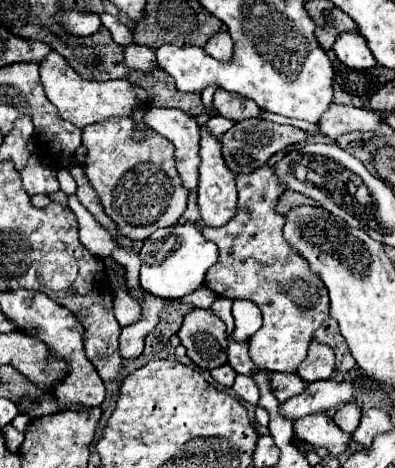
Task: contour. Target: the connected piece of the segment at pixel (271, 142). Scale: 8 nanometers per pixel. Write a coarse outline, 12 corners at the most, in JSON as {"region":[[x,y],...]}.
{"region":[[265,119],[235,123],[223,137],[233,173],[261,167],[303,143],[307,131]]}

